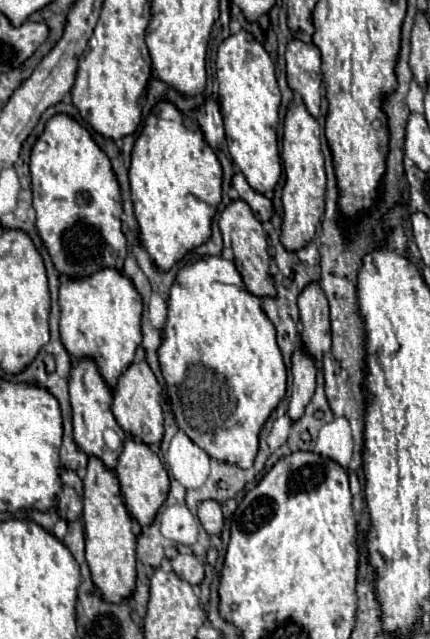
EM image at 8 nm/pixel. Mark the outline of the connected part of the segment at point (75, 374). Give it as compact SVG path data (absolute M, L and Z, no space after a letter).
M80 360L80 362L74 362L72 366L72 372L70 372L70 402L72 402L72 424L74 424L74 442L76 446L80 446L80 452L84 452L86 456L96 456L98 460L102 460L102 464L108 468L108 470L114 470L116 468L116 460L118 460L118 452L112 452L106 448L104 444L104 430L112 428L116 430L116 434L124 440L124 432L122 428L118 426L112 410L110 410L110 404L112 404L112 392L108 390L104 378L100 376L96 364L92 360Z

